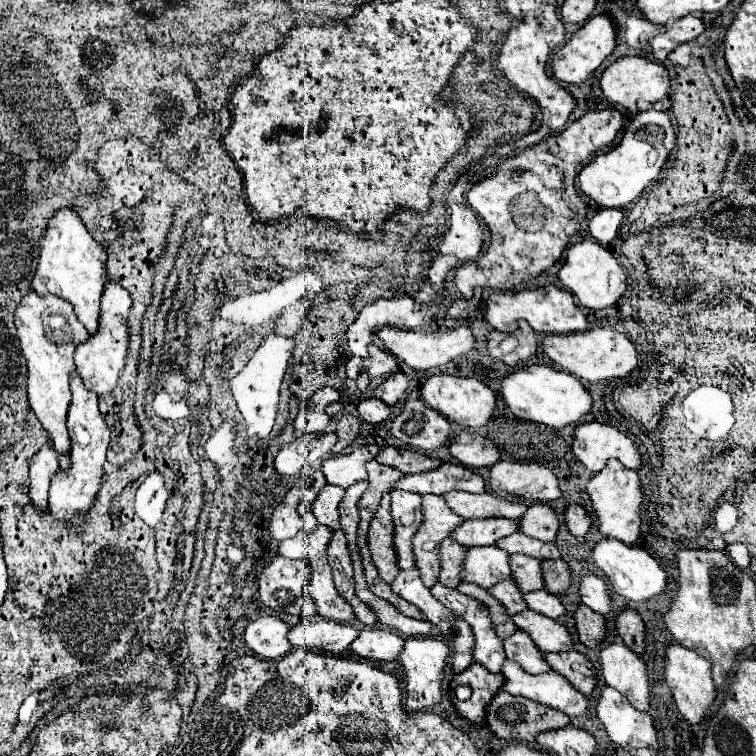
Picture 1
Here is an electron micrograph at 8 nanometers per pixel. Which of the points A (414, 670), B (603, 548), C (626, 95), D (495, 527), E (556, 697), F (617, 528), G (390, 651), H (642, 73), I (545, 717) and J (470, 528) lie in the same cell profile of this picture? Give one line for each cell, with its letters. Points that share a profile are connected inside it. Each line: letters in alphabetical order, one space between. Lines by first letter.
A
B
C H
D J
E
F
G
I

